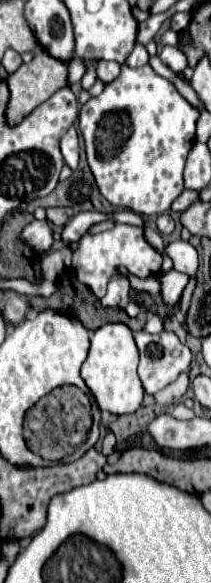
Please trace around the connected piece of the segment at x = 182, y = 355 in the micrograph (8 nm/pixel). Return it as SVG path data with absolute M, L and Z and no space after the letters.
M136 332L134 340L140 352L138 376L148 394L160 392L162 388L172 384L182 372L188 372L192 352L186 344L178 340L176 334Z

